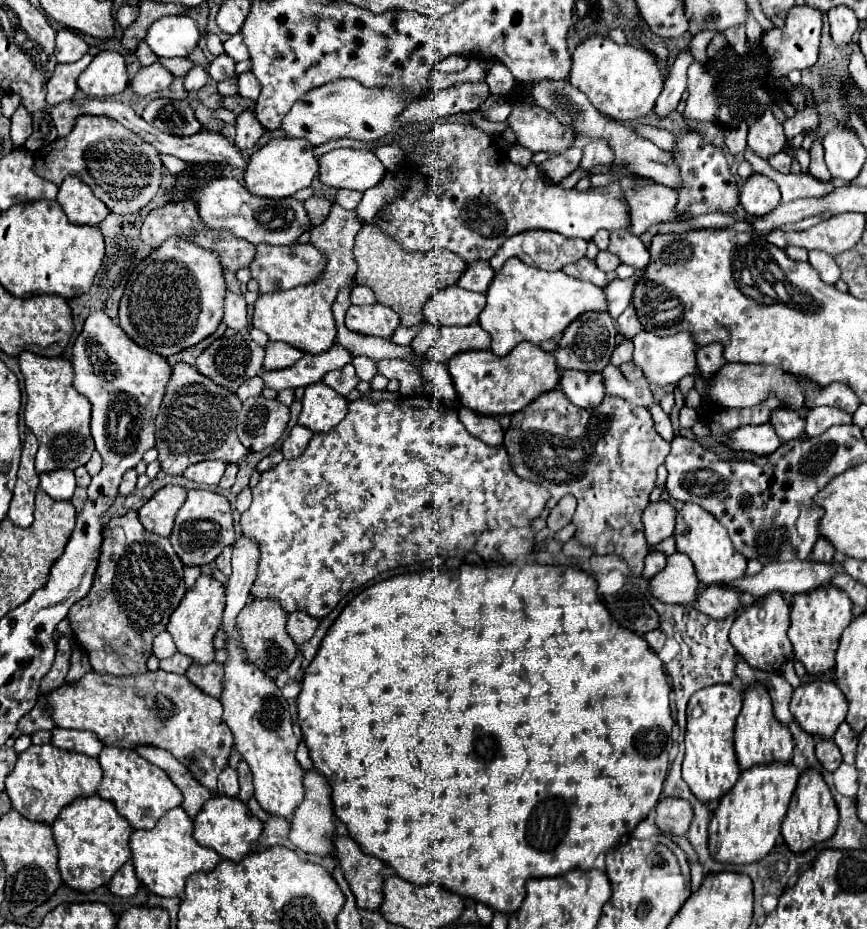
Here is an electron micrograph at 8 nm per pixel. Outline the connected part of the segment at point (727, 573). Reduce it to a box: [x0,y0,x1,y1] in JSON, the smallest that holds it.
[672,503,746,585]

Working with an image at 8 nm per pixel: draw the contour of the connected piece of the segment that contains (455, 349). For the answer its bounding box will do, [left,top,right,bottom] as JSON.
[428,323,490,363]

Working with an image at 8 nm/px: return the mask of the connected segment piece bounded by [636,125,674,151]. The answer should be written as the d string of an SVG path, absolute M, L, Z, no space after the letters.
M636 125L636 133L642 135L644 139L650 139L654 145L662 147L664 151L670 151L674 147L674 137L666 129L658 129L658 127L650 127L650 125Z

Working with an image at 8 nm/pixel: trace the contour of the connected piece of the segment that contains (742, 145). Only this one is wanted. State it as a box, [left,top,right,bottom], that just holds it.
[726,123,746,155]

